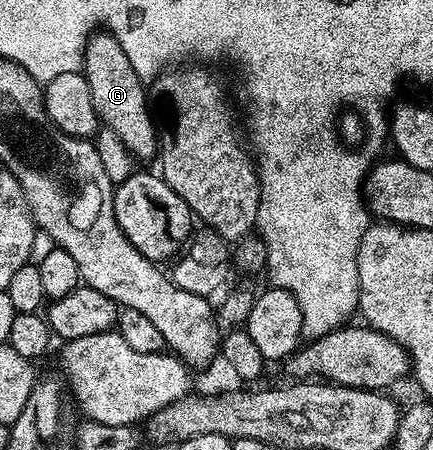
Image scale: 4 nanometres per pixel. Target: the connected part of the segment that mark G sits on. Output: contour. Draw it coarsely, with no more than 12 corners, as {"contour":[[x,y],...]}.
{"contour":[[93,31],[82,71],[101,125],[133,161],[160,138],[118,38]]}

